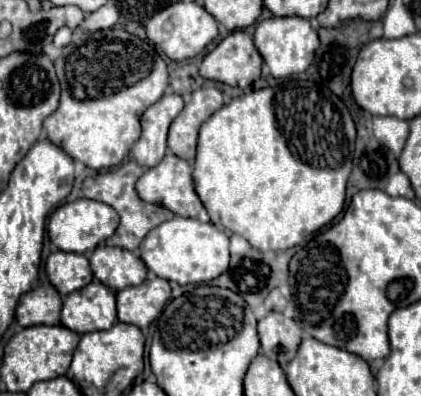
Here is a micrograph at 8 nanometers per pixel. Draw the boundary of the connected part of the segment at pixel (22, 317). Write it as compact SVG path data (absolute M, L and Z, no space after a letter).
M52 285L36 287L20 297L16 307L16 321L22 327L60 325L60 309L62 297Z

